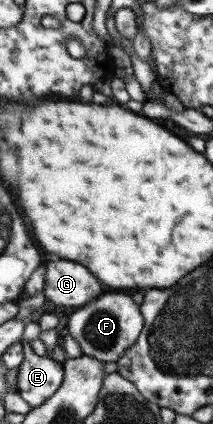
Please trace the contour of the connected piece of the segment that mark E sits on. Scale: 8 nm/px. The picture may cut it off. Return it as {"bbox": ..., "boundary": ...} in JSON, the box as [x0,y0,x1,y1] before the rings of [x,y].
{"bbox":[16,341,62,408],"boundary":[[[28,341],[20,342],[23,359],[17,366],[16,392],[30,408],[41,405],[62,382],[61,361],[55,361],[48,356],[38,356],[30,350]]]}

